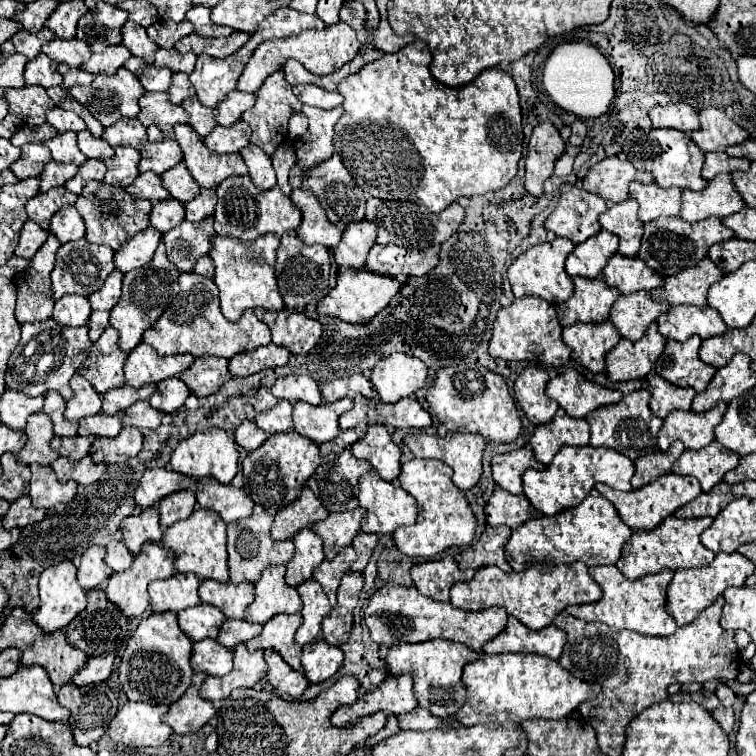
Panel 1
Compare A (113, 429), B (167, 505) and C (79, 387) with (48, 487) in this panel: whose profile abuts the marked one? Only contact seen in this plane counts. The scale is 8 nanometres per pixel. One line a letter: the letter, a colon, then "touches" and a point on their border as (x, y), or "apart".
A: apart
B: apart
C: apart

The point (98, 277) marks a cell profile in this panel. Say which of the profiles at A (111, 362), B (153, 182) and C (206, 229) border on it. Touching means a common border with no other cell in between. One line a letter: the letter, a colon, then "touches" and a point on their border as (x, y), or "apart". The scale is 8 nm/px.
A: apart
B: apart
C: apart

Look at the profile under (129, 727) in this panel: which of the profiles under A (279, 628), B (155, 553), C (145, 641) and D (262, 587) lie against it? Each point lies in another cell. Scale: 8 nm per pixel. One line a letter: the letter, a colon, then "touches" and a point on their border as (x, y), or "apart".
A: apart
B: apart
C: touches (148, 702)
D: apart

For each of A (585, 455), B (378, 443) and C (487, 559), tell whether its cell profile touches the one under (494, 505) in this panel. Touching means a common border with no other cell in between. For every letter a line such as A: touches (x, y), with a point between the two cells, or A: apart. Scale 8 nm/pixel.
A: touches (531, 504)
B: apart
C: touches (500, 525)

